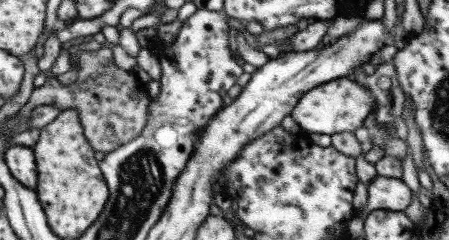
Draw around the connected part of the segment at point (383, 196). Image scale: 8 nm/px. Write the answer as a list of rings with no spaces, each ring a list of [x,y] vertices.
[[[376,176],[367,187],[366,210],[406,210],[412,202],[412,191],[400,178]]]

